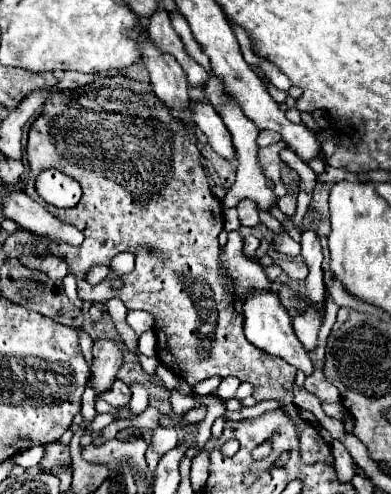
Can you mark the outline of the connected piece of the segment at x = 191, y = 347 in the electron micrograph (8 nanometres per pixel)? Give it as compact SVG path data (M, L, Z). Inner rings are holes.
M122 75L98 79L84 87L62 91L56 97L52 97L48 105L44 105L40 117L30 127L28 145L26 145L30 175L24 183L24 193L36 201L40 199L34 193L36 191L34 181L44 169L58 169L68 177L80 181L82 187L82 199L78 201L78 205L68 209L50 209L50 213L56 213L56 217L60 217L62 221L76 225L86 239L80 247L56 245L50 241L50 255L58 255L66 259L70 273L74 273L78 279L78 297L82 301L106 303L108 299L118 297L124 301L128 309L144 309L152 313L156 317L156 329L154 329L158 339L156 355L176 375L186 379L188 385L194 385L214 375L220 377L234 375L240 381L252 383L256 387L254 389L256 401L280 399L284 403L284 409L298 425L302 461L332 463L334 457L330 453L330 445L318 435L318 431L308 421L298 417L296 407L292 403L290 383L296 377L296 367L288 365L280 357L268 355L266 351L254 347L244 337L242 317L232 301L234 299L232 281L220 265L222 247L218 243L218 235L224 229L224 209L222 203L210 191L208 177L196 147L196 139L188 137L188 125L184 125L182 121L174 121L168 115L168 111L164 111L164 117L160 117L162 107L158 105L156 95L152 91L142 91L142 93L136 93L136 89L132 89L132 93L130 89L126 91L128 93L124 93L122 87ZM130 101L142 101L144 105L138 107ZM122 251L130 251L136 255L136 269L130 275L120 277L122 281L120 289L112 289L112 281L114 281L112 275L108 275L98 285L90 285L86 281L90 267L94 265L108 267L112 257Z

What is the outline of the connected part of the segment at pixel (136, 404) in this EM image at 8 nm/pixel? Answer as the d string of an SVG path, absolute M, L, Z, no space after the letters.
M134 383L130 389L132 389L130 405L134 407L134 413L144 411L148 407L148 387L142 385L142 383Z

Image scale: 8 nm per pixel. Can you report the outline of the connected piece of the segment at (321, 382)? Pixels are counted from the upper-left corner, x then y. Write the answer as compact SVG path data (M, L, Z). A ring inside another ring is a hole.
M314 369L314 371L306 377L304 387L306 387L308 391L312 391L314 395L318 395L320 401L340 401L338 389L326 379L326 375L324 375L322 369Z

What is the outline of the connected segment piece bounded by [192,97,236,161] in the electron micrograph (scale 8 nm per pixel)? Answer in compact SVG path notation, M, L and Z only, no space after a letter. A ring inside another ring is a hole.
M198 97L192 111L194 111L194 123L208 137L212 149L226 161L236 161L236 149L234 149L232 137L226 125L220 121L220 115L216 113L216 109L212 109L208 101L200 101Z

